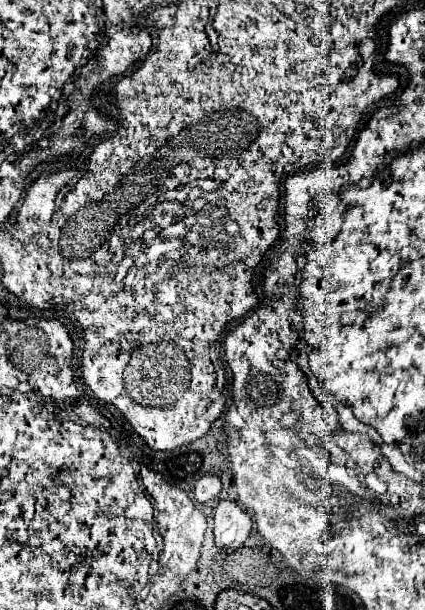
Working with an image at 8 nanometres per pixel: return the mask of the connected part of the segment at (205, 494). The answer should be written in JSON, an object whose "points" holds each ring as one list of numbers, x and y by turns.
{"points":[[205,475,195,483,195,499,199,503,207,503,211,499,215,499,221,491,221,481,217,475]]}

